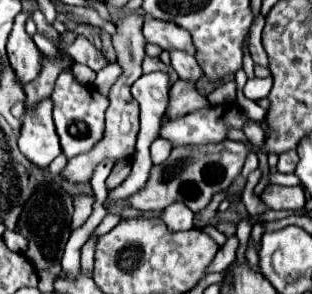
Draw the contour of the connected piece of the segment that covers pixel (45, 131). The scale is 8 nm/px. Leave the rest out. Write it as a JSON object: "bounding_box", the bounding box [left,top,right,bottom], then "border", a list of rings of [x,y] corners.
{"bounding_box":[19,98,61,168],"border":[[[51,98],[41,100],[33,108],[25,108],[19,150],[41,168],[47,168],[61,154],[59,136],[51,120]]]}

